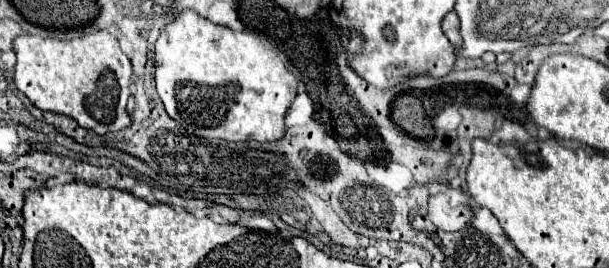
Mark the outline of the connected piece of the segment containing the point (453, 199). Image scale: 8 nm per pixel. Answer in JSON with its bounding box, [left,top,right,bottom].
[430,188,472,232]

